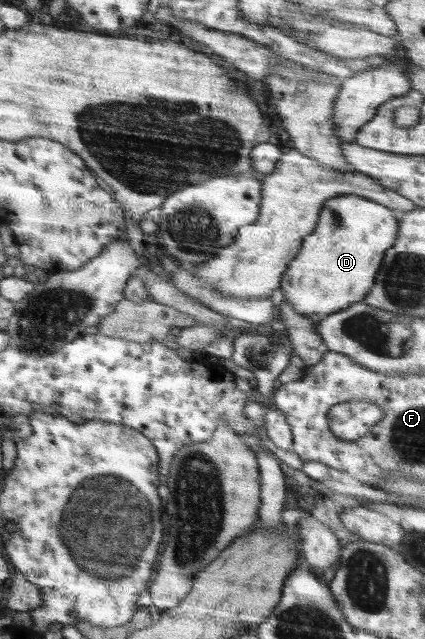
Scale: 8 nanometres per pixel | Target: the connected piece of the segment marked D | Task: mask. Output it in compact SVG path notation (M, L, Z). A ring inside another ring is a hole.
M342 194L328 199L320 211L314 232L303 239L300 252L282 275L280 289L284 293L283 301L292 305L292 309L301 316L330 315L363 301L374 284L384 254L396 240L397 223L392 210L363 197Z

